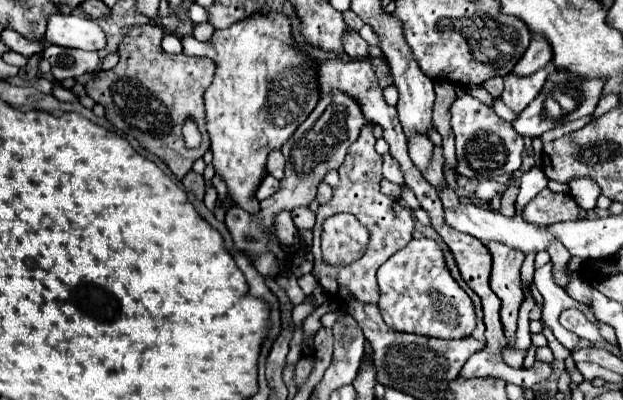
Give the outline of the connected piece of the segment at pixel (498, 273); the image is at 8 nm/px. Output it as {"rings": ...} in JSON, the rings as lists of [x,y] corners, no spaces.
{"rings":[[[488,241],[486,245],[492,253],[492,275],[490,275],[490,287],[500,297],[502,309],[502,325],[508,337],[508,347],[514,347],[514,333],[516,333],[516,321],[518,321],[518,309],[524,301],[522,287],[520,287],[520,267],[524,261],[524,253],[516,251],[508,245],[502,245],[498,241]]]}

